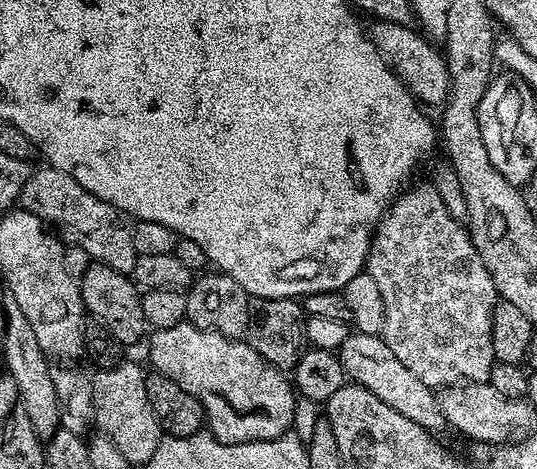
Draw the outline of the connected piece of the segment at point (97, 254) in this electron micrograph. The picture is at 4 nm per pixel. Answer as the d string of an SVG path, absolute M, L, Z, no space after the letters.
M50 166L36 167L19 195L22 211L39 216L48 225L60 228L67 235L66 243L85 250L91 262L104 264L118 272L134 273L139 257L133 246L128 217L109 202L97 198L77 178Z

